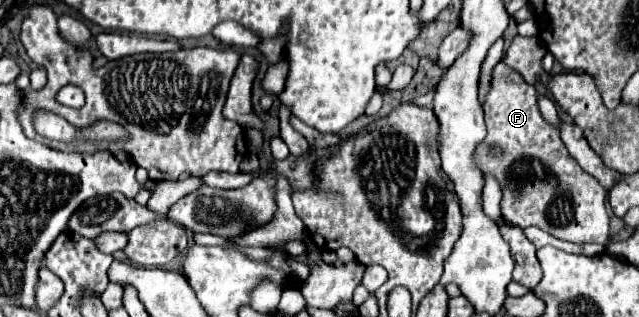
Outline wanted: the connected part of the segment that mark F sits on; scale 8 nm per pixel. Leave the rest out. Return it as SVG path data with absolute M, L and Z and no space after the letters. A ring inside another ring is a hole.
M499 62L491 72L489 92L483 102L485 110L485 124L487 124L487 138L479 148L475 148L475 166L483 172L483 176L491 174L501 184L503 200L501 200L501 216L519 228L537 226L545 232L549 232L555 238L575 242L575 244L607 244L609 238L609 216L605 208L605 194L607 190L599 184L597 178L587 174L567 152L565 144L559 138L559 130L547 120L543 120L539 106L537 106L537 90L535 86L527 84L513 68ZM491 144L497 144L505 150L505 160L491 160L487 154L487 148Z

